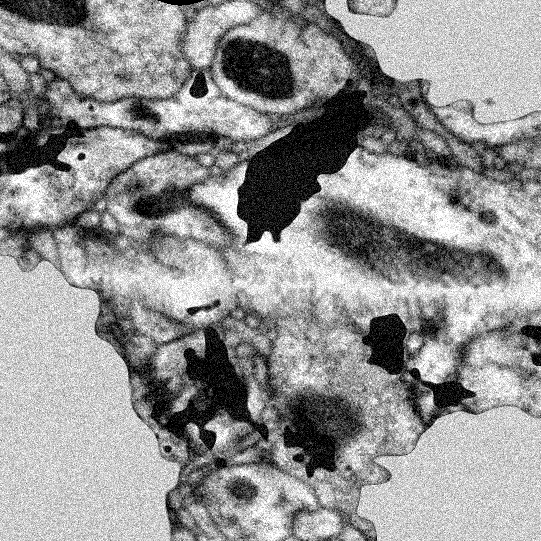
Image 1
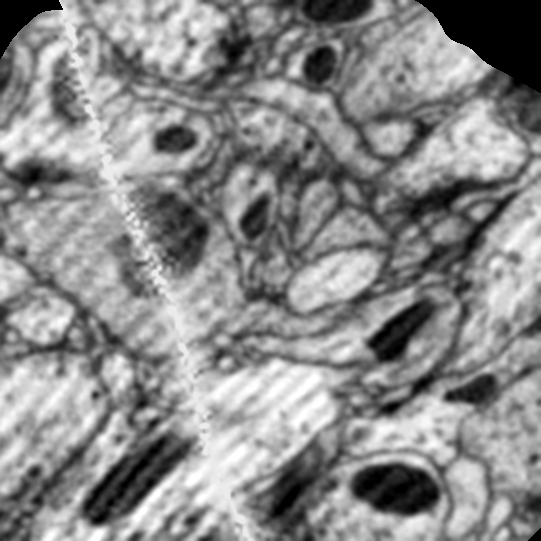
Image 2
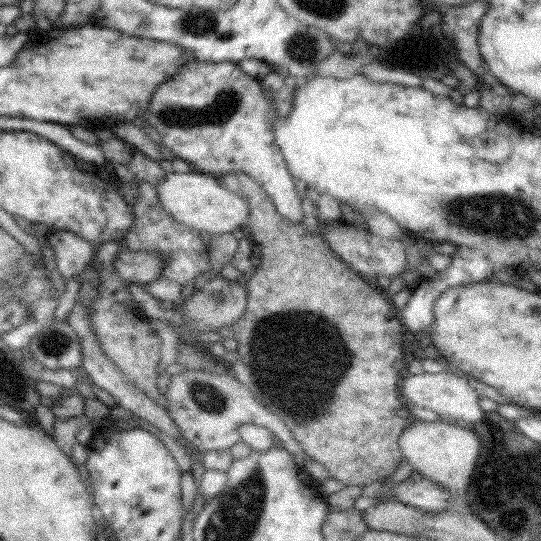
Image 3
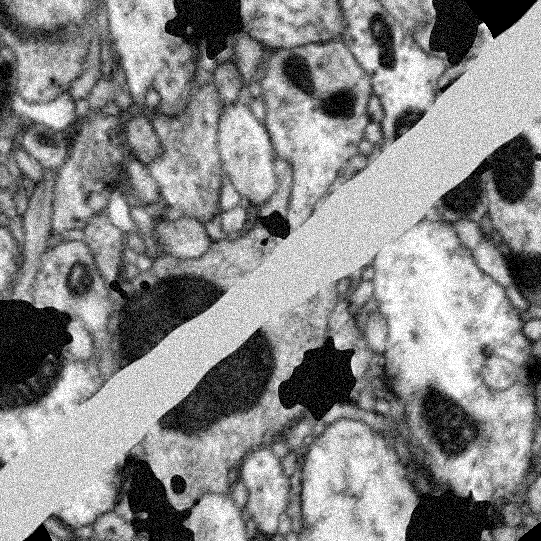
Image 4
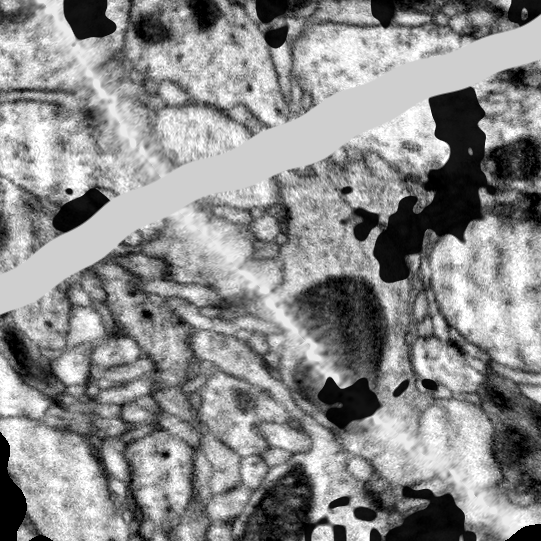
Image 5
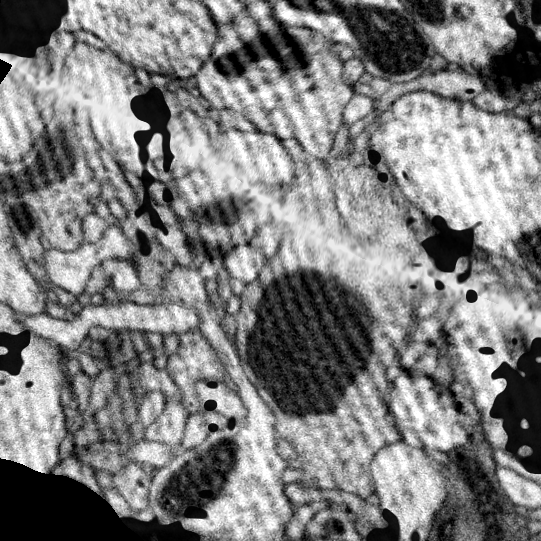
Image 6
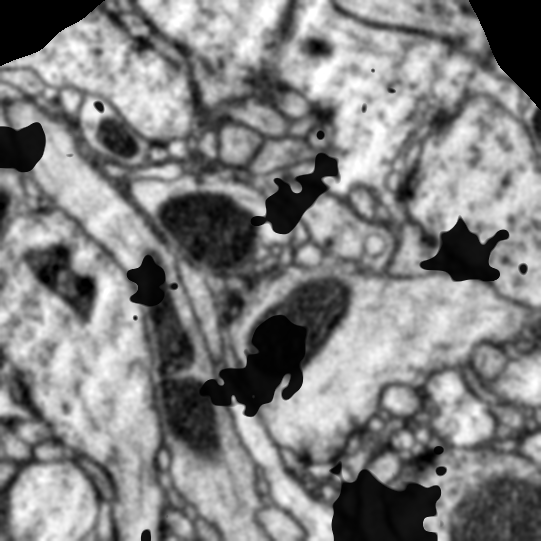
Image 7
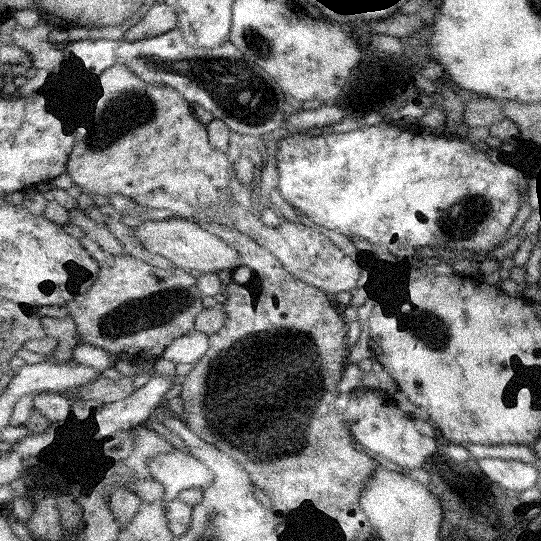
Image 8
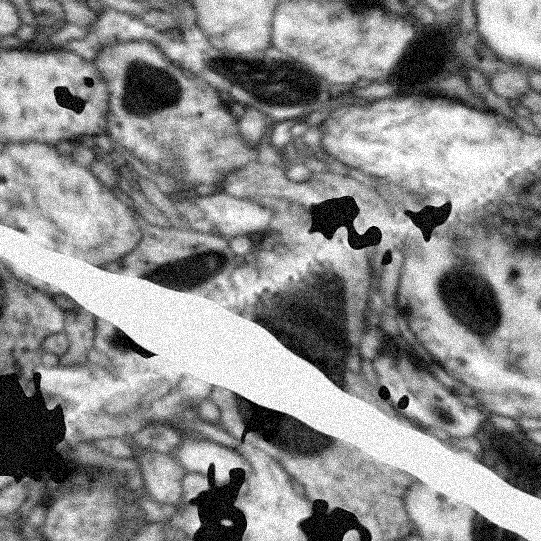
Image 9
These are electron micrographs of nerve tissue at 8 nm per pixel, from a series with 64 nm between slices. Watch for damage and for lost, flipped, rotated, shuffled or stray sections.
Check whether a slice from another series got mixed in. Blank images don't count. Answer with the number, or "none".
7

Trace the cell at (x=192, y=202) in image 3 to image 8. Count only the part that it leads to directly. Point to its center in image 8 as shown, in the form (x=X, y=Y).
(x=189, y=249)

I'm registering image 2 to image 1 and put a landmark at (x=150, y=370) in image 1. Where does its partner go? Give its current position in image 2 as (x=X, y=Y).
(x=322, y=192)

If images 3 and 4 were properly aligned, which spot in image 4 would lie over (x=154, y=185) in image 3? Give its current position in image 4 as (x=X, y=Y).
(x=219, y=96)

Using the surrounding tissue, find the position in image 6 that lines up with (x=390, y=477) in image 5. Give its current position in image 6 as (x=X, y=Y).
(x=312, y=473)

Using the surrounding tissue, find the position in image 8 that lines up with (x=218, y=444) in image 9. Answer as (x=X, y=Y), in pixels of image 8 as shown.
(x=178, y=447)

